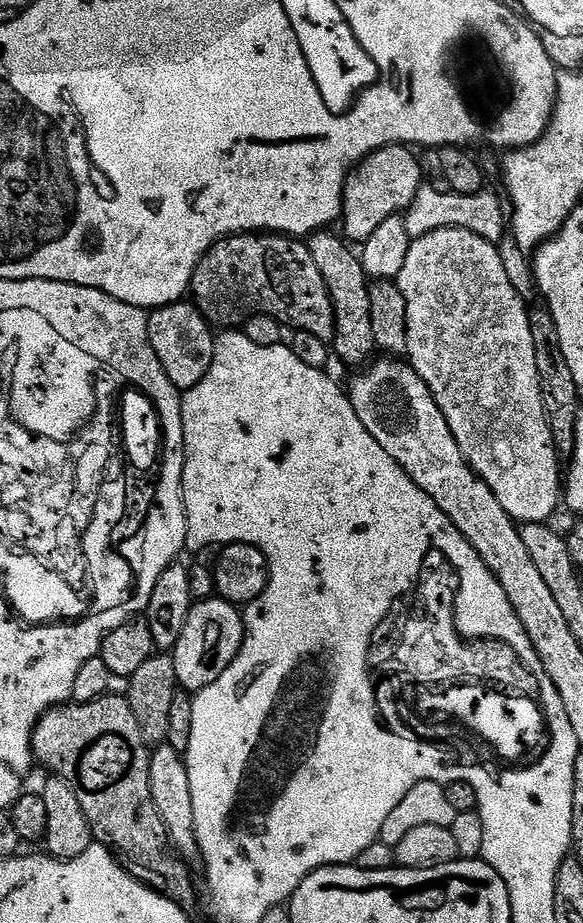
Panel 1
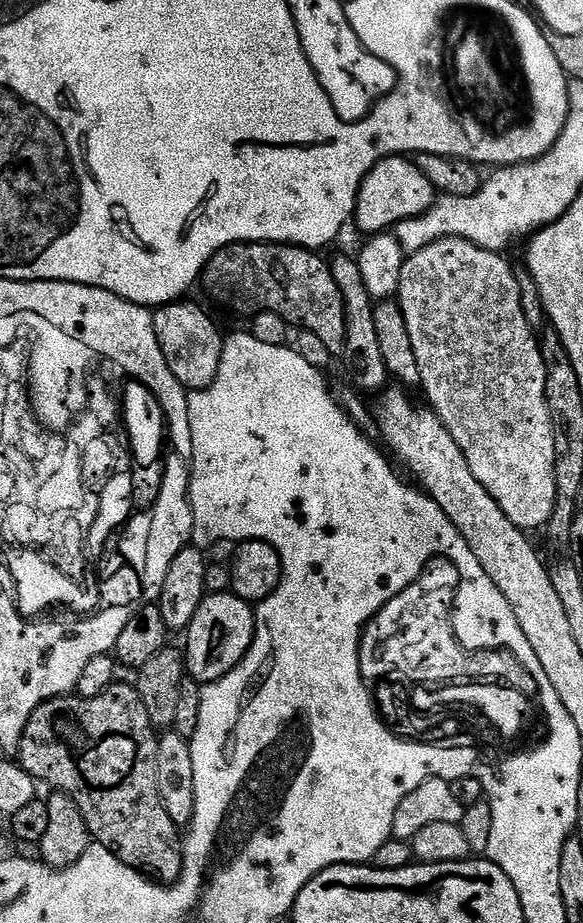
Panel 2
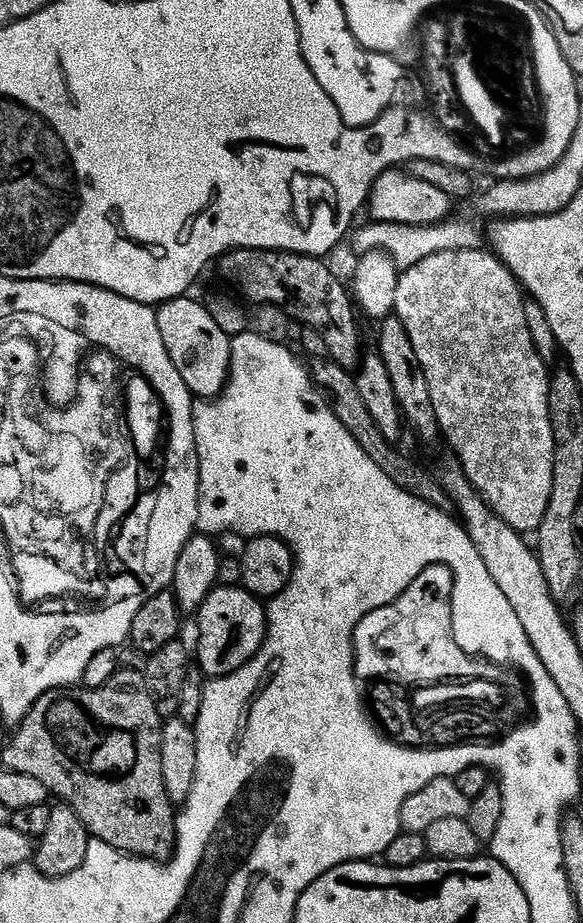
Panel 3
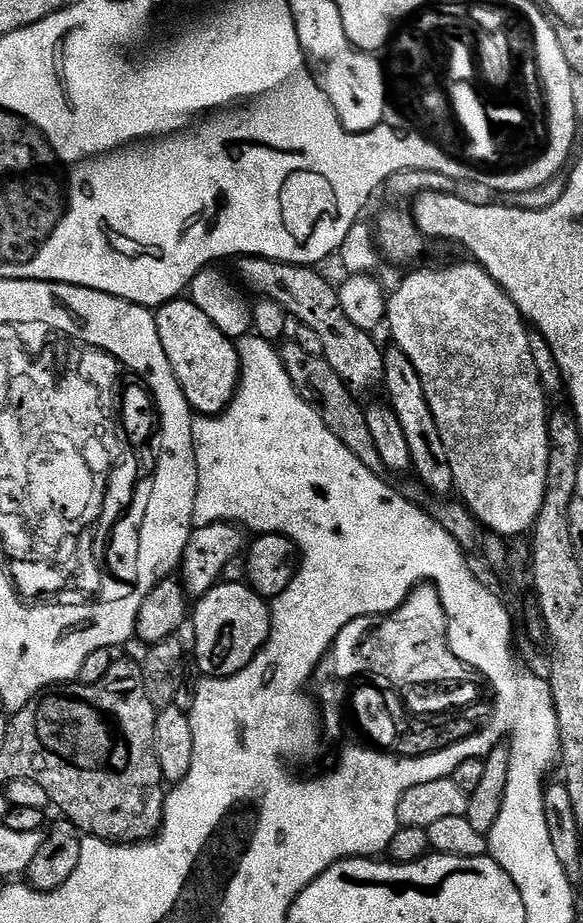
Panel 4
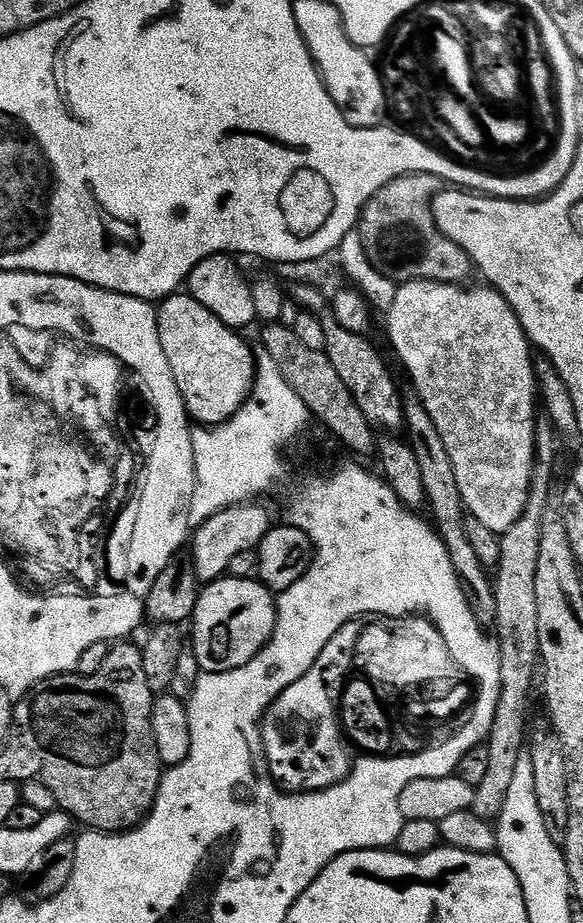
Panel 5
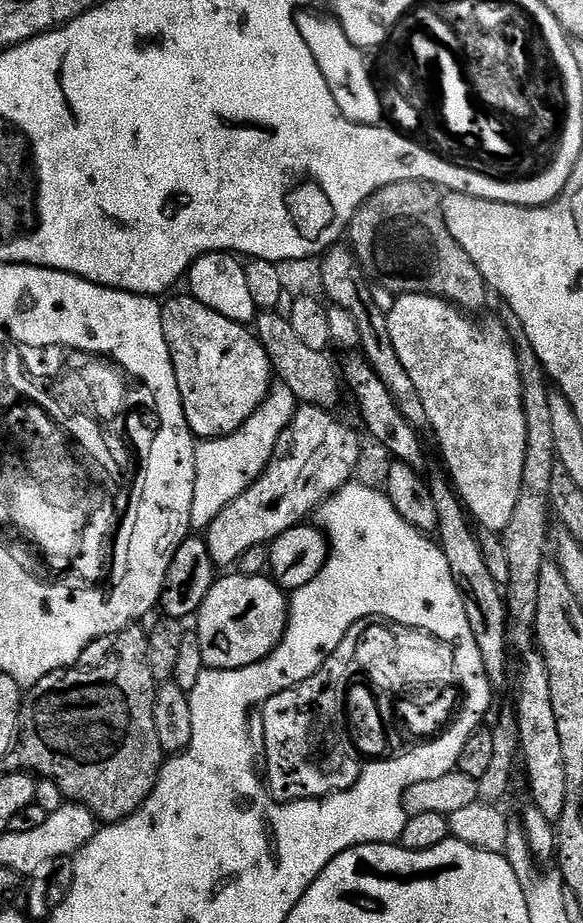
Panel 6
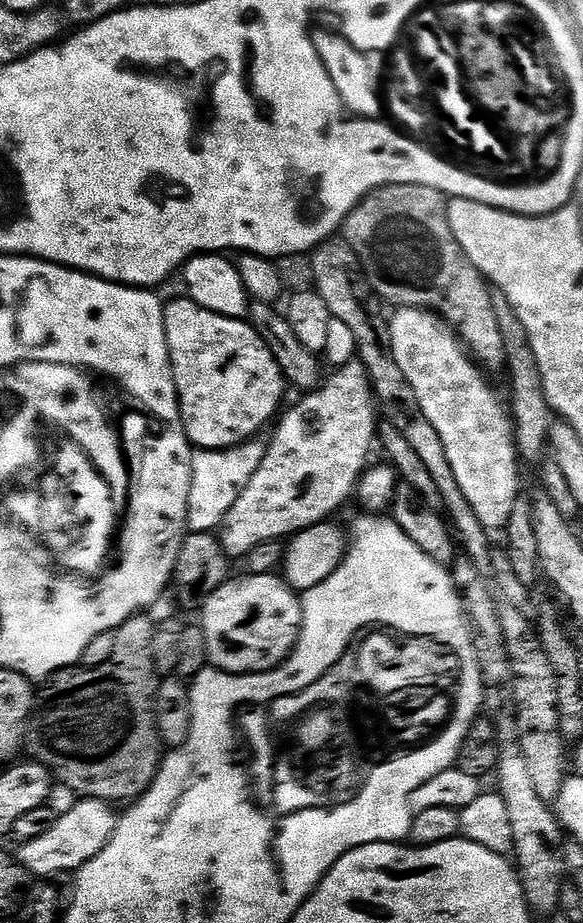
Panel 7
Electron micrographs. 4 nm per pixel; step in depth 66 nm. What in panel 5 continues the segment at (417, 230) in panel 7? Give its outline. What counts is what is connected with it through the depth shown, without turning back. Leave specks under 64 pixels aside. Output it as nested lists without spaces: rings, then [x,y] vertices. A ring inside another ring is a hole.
[[[430,174],[400,176],[378,190],[378,194],[374,194],[374,198],[370,198],[370,202],[361,211],[358,231],[365,248],[365,256],[373,269],[382,270],[386,280],[432,280],[442,284],[463,285],[467,281],[464,279],[474,272],[472,259],[457,244],[450,242],[450,238],[440,233],[432,218],[432,199],[441,188],[442,181]]]

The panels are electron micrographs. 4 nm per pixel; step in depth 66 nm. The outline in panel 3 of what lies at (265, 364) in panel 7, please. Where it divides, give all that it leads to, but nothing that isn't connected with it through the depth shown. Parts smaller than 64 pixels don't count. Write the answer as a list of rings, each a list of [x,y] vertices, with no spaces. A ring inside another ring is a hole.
[[[188,299],[167,300],[155,309],[154,314],[158,318],[158,331],[162,333],[166,354],[170,354],[170,362],[174,362],[178,374],[182,374],[182,382],[186,382],[193,397],[207,402],[215,400],[228,384],[232,342],[203,303]]]

